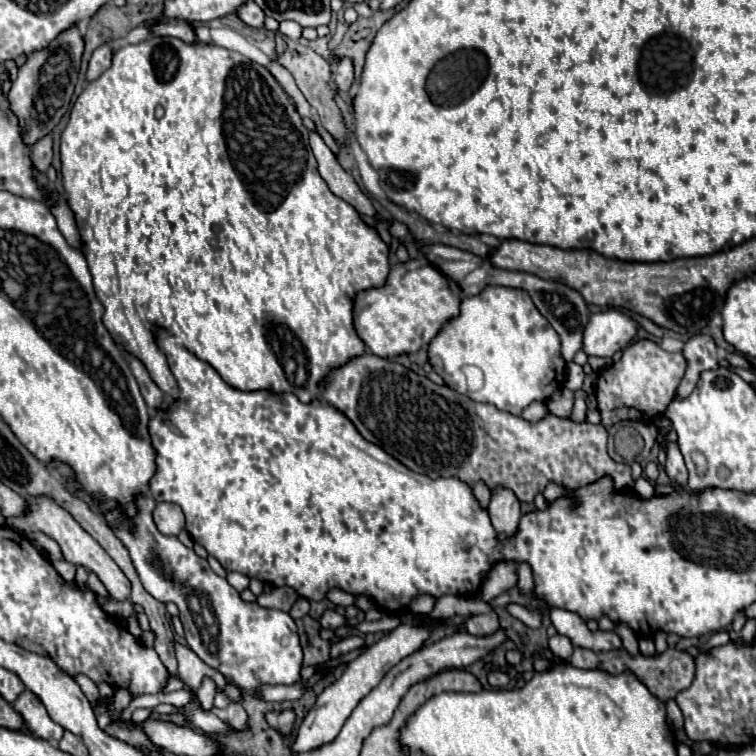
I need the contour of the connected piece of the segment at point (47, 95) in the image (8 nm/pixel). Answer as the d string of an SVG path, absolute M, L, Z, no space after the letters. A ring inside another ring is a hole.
M74 26L62 32L46 50L34 52L26 60L26 64L18 70L18 78L8 92L8 102L10 102L10 110L18 118L22 142L28 148L32 148L38 140L54 132L62 116L68 112L74 86L78 80L82 50L84 50L84 42L82 42L78 26Z

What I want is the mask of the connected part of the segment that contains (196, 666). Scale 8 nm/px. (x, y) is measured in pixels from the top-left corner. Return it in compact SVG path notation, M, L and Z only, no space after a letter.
M176 644L176 658L178 658L178 672L170 674L170 678L180 678L188 688L192 684L204 682L204 678L212 678L216 684L216 692L226 690L226 678L218 674L218 670L210 670L190 648Z

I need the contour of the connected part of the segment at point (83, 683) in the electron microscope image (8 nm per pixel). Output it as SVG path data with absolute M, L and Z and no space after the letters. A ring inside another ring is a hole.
M76 674L76 676L74 676L74 682L78 682L80 690L82 690L82 692L92 700L92 704L94 704L94 702L96 702L96 698L99 698L97 685L88 677L84 676L84 674Z

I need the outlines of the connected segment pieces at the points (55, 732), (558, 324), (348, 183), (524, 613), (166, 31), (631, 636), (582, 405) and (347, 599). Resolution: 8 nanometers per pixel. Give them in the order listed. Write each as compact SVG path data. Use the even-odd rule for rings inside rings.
M24 690L18 700L14 702L14 708L22 714L24 722L26 722L26 728L42 738L42 740L48 740L48 742L60 742L62 734L64 734L64 728L58 726L46 712L46 708L42 706L40 698L30 692L30 690Z
M520 274L518 278L520 290L526 290L538 308L538 312L550 322L550 326L558 332L560 342L562 342L562 356L566 362L572 362L574 354L582 350L582 330L586 328L586 322L590 320L590 310L586 300L582 298L580 292L568 288L566 284L560 284L556 280L542 280L532 274Z
M310 132L310 146L312 146L312 152L314 152L316 160L318 160L318 172L324 178L324 182L328 184L328 188L338 198L342 198L344 202L354 206L360 214L376 218L378 210L374 208L372 200L360 190L356 180L342 170L342 166L336 162L336 156L324 144L324 140L320 138L318 132Z
M509 603L507 605L507 610L513 617L518 618L531 628L537 629L542 624L543 616L537 609L528 610L519 604Z
M168 22L168 24L156 24L152 26L152 34L156 36L174 36L182 42L198 42L194 26L188 22Z
M616 624L615 632L620 636L623 647L631 656L639 654L637 635L630 628L624 624Z
M578 390L578 392L576 392L574 410L572 410L572 416L570 416L570 420L572 420L572 422L582 422L584 418L586 418L586 402L584 402L584 394Z
M333 589L327 593L327 598L335 605L348 607L354 604L356 596L342 591L340 589Z

